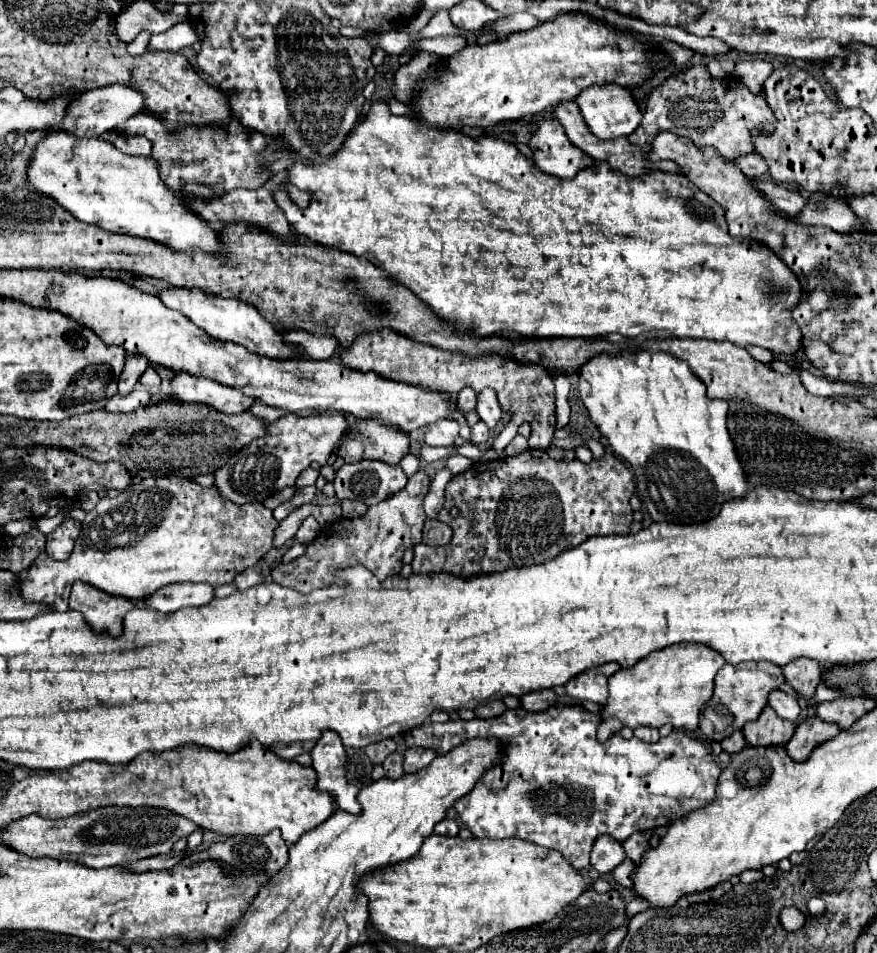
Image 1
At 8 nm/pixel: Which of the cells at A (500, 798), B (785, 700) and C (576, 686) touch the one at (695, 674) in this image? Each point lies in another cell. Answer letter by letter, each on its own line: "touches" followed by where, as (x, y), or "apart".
A: touches (597, 730)
B: apart
C: touches (607, 685)

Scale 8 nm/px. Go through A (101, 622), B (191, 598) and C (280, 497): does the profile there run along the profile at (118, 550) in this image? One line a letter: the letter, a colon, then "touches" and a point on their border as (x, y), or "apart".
A: touches (98, 589)
B: touches (179, 582)
C: touches (265, 506)

